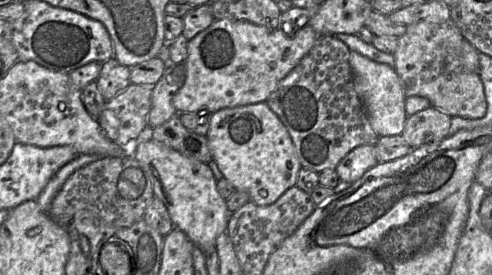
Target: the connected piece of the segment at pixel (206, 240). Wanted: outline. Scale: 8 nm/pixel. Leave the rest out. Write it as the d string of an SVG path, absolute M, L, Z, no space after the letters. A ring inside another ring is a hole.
M154 139L140 143L134 157L145 167L153 186L154 197L167 207L174 228L183 231L203 251L214 249L217 238L227 232L231 213L226 200L217 189L218 180L209 165Z

